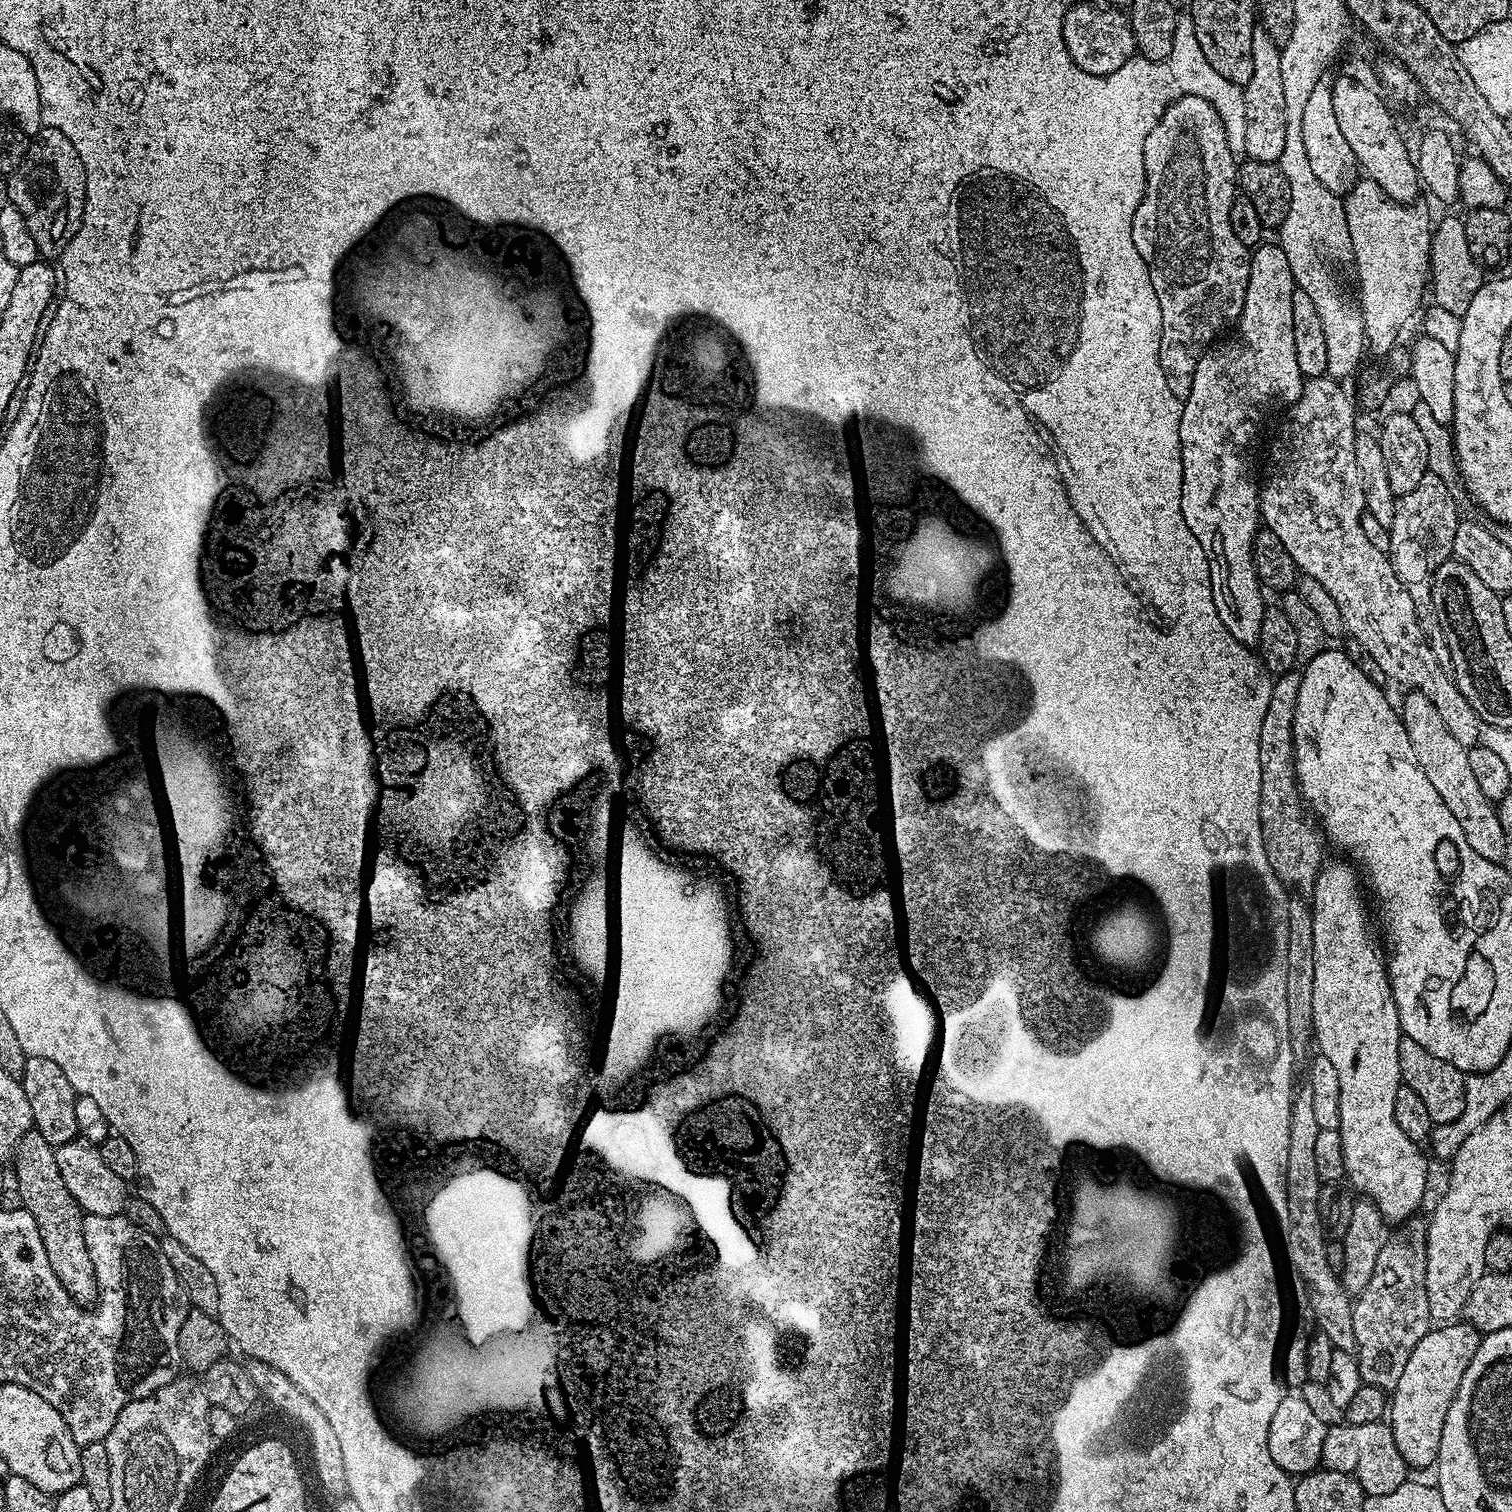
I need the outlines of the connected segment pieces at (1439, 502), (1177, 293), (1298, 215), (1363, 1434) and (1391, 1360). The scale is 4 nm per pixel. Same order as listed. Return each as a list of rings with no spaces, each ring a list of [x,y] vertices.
[[[1428,471],[1410,490],[1410,494],[1399,497],[1394,510],[1394,522],[1390,534],[1390,550],[1388,555],[1394,570],[1406,586],[1410,598],[1414,598],[1414,610],[1421,625],[1428,630],[1439,629],[1438,614],[1434,610],[1432,597],[1432,575],[1442,562],[1453,559],[1454,530],[1458,530],[1462,513],[1458,509],[1458,501],[1450,494],[1446,482],[1438,474]]]
[[[1197,96],[1171,101],[1144,143],[1144,197],[1132,219],[1132,237],[1148,265],[1158,306],[1162,306],[1160,365],[1166,374],[1166,386],[1181,398],[1190,394],[1194,370],[1204,351],[1212,347],[1223,328],[1231,329],[1239,321],[1246,302],[1252,257],[1230,226],[1230,206],[1237,195],[1238,160],[1230,150],[1224,120],[1216,107]]]
[[[1304,136],[1300,137],[1296,156],[1288,156],[1288,160],[1279,160],[1278,163],[1283,176],[1290,182],[1290,210],[1279,226],[1278,243],[1289,259],[1290,272],[1294,275],[1297,288],[1305,290],[1317,307],[1326,337],[1326,374],[1340,382],[1357,370],[1368,350],[1362,313],[1353,301],[1348,300],[1329,261],[1334,254],[1340,254],[1343,250],[1345,253],[1349,245],[1350,232],[1344,200],[1315,177]]]
[[[1345,1422],[1329,1427],[1322,1442],[1320,1459],[1323,1467],[1330,1472],[1350,1472],[1362,1486],[1365,1497],[1390,1494],[1398,1486],[1409,1483],[1410,1469],[1394,1442],[1394,1434],[1387,1423],[1350,1425]]]
[[[1413,1214],[1397,1223],[1386,1238],[1386,1246],[1374,1262],[1370,1282],[1355,1297],[1354,1318],[1355,1357],[1361,1381],[1370,1386],[1391,1390],[1398,1386],[1406,1361],[1414,1354],[1414,1346],[1433,1327],[1430,1301],[1426,1299],[1426,1250],[1428,1220]]]

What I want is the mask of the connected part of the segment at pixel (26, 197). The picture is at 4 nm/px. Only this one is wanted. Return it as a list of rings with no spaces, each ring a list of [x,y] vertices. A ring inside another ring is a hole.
[[[41,127],[31,137],[28,152],[13,172],[7,173],[8,202],[22,214],[37,253],[45,261],[55,261],[80,229],[86,199],[86,174],[74,142],[62,130]]]

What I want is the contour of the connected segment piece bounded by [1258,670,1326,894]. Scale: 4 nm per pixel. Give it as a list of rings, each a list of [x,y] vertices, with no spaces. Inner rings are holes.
[[[1284,670],[1277,675],[1272,682],[1272,693],[1270,694],[1270,706],[1266,706],[1266,718],[1262,718],[1262,734],[1258,734],[1258,766],[1262,766],[1262,786],[1260,787],[1260,805],[1258,806],[1258,818],[1262,822],[1262,842],[1266,846],[1266,858],[1270,858],[1270,866],[1274,870],[1274,874],[1279,878],[1280,883],[1284,885],[1285,889],[1293,890],[1297,888],[1298,891],[1304,892],[1300,894],[1311,893],[1316,876],[1320,872],[1322,865],[1325,863],[1324,848],[1326,849],[1325,839],[1319,827],[1314,826],[1310,819],[1310,813],[1305,805],[1304,800],[1300,796],[1300,787],[1296,785],[1296,759],[1294,758],[1294,710],[1298,702],[1298,686],[1300,685],[1301,673],[1296,670]]]

